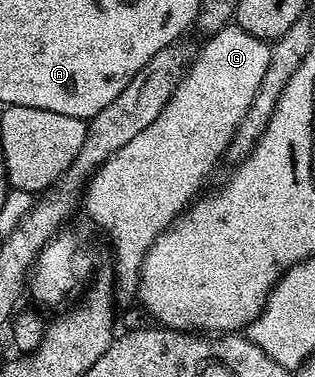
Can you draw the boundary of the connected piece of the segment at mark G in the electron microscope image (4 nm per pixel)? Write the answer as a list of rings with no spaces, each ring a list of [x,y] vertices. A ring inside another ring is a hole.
[[[231,23],[220,31],[209,34],[205,38],[206,46],[197,50],[191,60],[182,82],[174,89],[174,93],[164,103],[164,111],[140,131],[129,143],[124,143],[116,155],[108,158],[94,173],[84,186],[84,209],[86,213],[102,229],[110,232],[110,241],[114,244],[114,269],[112,284],[114,286],[115,304],[128,307],[137,300],[139,287],[139,271],[144,263],[144,255],[152,243],[165,229],[174,224],[181,213],[199,196],[198,188],[202,185],[206,173],[210,173],[226,155],[232,135],[236,135],[236,127],[252,107],[252,99],[256,99],[256,91],[268,71],[270,45],[262,38],[244,31],[237,23]]]

